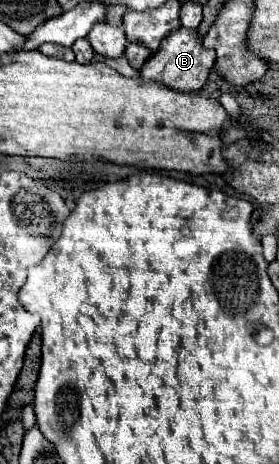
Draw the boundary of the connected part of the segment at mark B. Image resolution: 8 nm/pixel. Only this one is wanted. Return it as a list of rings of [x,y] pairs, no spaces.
[[[181,27],[173,35],[169,35],[165,39],[165,43],[161,43],[161,47],[155,55],[151,55],[147,59],[147,63],[139,71],[139,77],[143,81],[161,83],[179,93],[195,93],[205,85],[207,75],[213,69],[213,63],[215,63],[215,53],[201,47],[201,37],[195,31]]]

